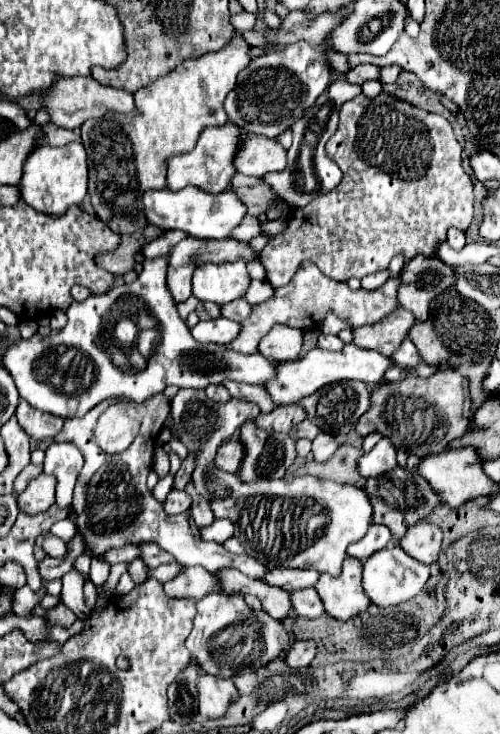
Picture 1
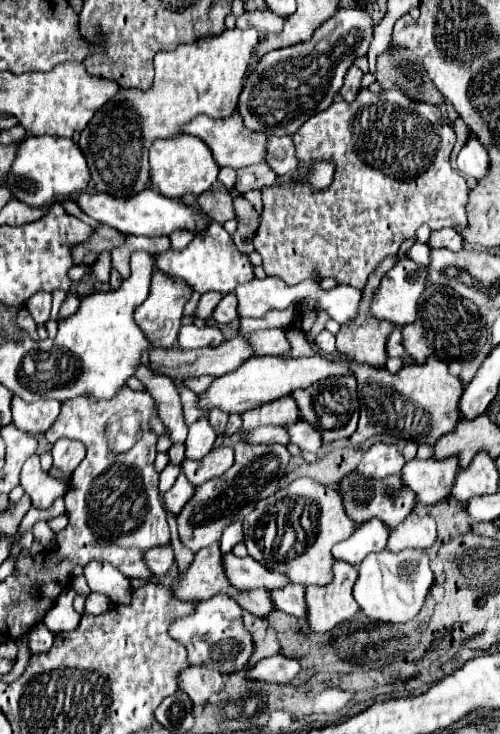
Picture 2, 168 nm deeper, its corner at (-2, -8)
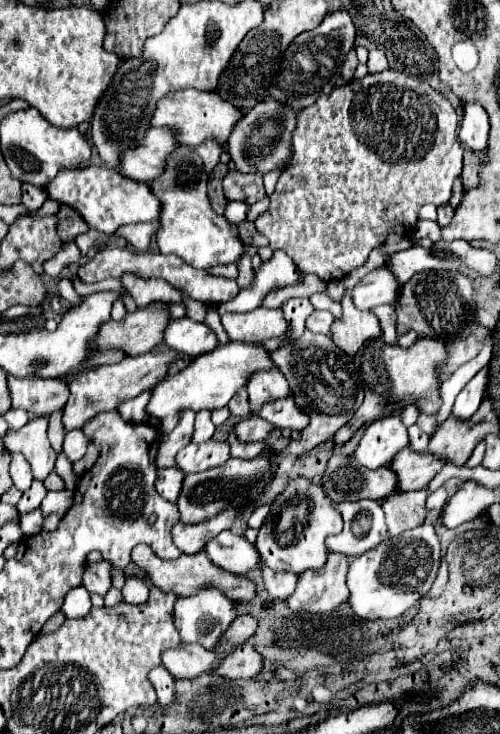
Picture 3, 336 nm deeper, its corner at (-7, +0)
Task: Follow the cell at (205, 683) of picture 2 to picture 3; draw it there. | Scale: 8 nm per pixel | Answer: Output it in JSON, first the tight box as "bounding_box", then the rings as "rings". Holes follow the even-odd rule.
{"bounding_box":[162,643,216,679],"rings":[[[180,643],[176,649],[168,649],[162,653],[162,665],[176,679],[192,679],[210,671],[216,663],[214,651],[204,649],[198,643]]]}

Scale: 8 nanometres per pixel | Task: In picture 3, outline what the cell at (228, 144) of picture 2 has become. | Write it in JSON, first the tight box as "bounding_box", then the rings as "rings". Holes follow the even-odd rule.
{"bounding_box":[150,87,242,147],"rings":[[[190,87],[190,89],[180,89],[180,91],[166,93],[156,103],[150,125],[170,129],[170,133],[176,133],[176,141],[184,143],[184,145],[198,147],[208,137],[214,137],[222,145],[226,145],[228,133],[232,131],[232,125],[236,125],[236,121],[240,117],[242,117],[242,113],[238,109],[232,109],[232,105],[228,105],[228,101],[220,101],[220,97],[216,97],[216,93],[198,91],[198,89]]]}

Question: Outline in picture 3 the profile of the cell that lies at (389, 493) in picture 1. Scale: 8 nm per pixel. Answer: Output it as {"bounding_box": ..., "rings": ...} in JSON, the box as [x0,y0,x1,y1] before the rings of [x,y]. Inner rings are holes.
{"bounding_box":[322,455,396,501],"rings":[[[332,455],[322,477],[324,493],[334,501],[358,501],[376,499],[382,501],[396,491],[396,475],[390,467],[380,467],[376,471],[364,469],[354,457]]]}

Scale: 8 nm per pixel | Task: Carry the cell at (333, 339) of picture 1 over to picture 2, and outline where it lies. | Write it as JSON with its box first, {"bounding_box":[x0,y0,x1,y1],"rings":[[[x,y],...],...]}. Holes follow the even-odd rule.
{"bounding_box":[315,329,337,353],"rings":[[[325,329],[317,335],[315,343],[317,343],[317,347],[319,347],[321,351],[325,351],[325,353],[335,353],[335,351],[337,351],[337,349],[335,349],[335,337],[333,337],[329,331],[325,331]]]}

